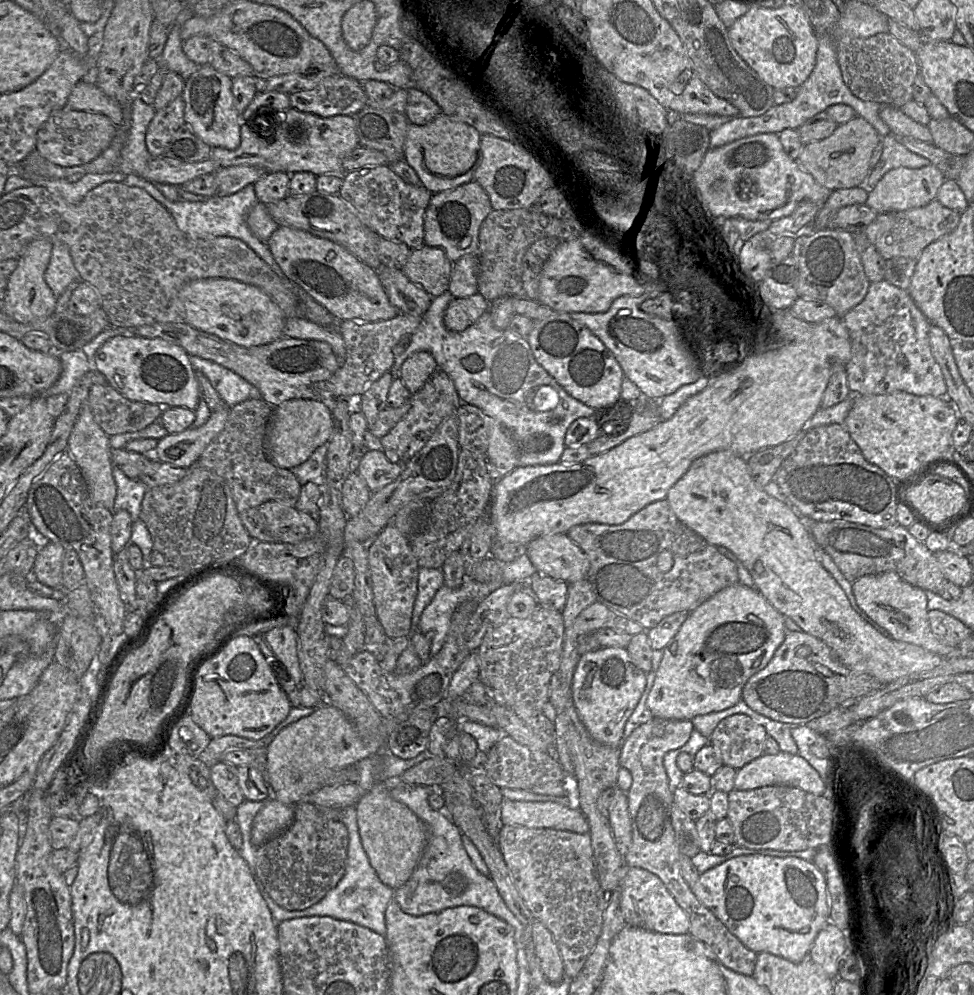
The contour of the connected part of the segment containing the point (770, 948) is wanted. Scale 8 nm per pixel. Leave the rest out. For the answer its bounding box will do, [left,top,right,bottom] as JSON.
[692,856,830,963]

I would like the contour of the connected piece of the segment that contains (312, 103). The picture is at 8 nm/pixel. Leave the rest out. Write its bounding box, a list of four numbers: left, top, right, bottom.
[289,74,367,118]

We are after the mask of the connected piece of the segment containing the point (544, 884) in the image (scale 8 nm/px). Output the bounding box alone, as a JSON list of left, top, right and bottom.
[497,825,605,979]

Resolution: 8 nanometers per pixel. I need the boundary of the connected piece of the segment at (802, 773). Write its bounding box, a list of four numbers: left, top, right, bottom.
[736,751,826,796]

